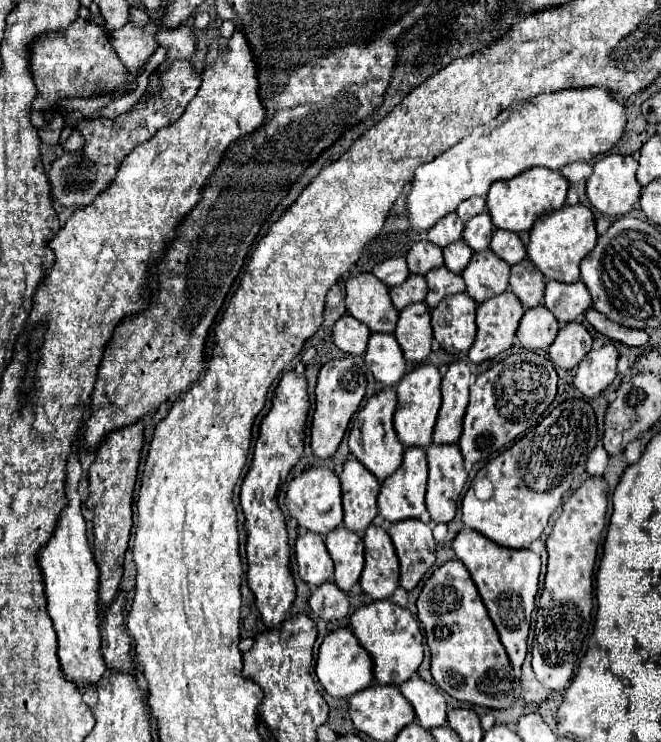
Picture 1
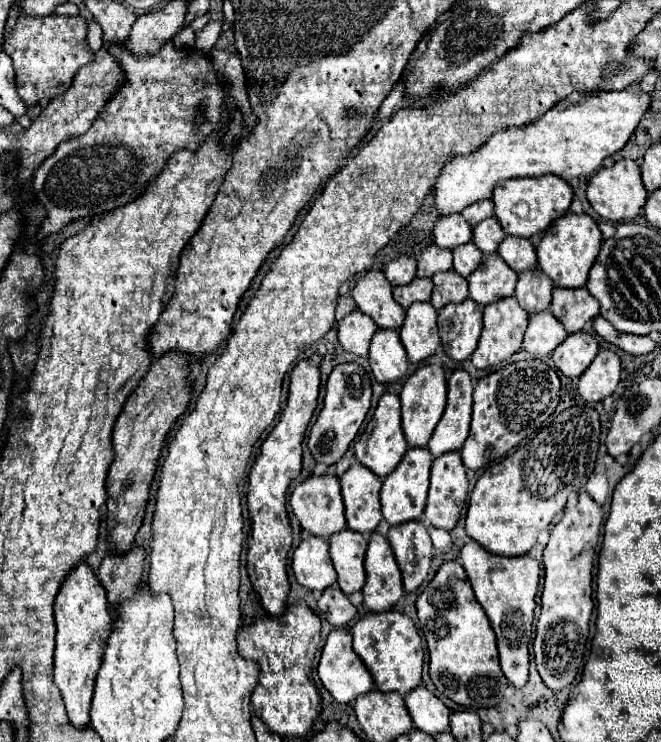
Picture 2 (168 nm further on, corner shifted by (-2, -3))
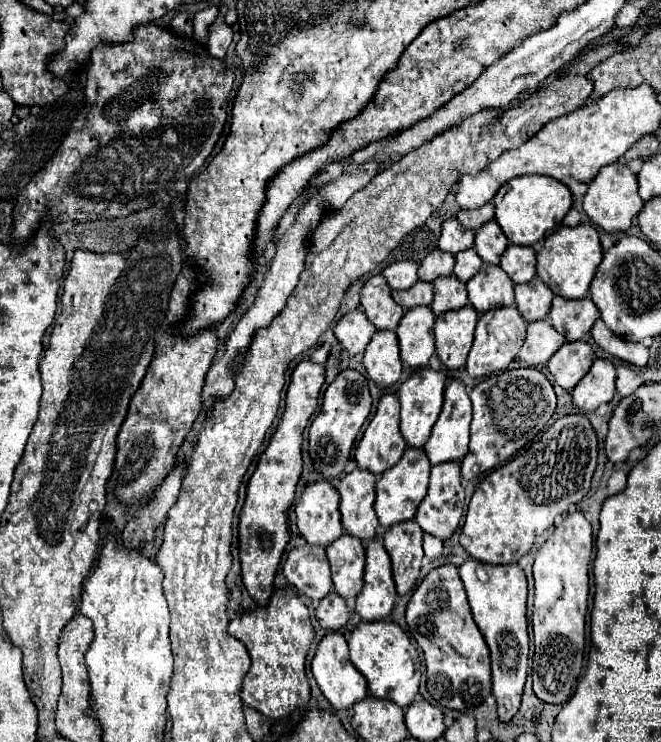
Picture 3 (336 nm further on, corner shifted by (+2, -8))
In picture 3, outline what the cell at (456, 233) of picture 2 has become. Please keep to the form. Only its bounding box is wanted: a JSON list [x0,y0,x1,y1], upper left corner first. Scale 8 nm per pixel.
[438,217,476,255]

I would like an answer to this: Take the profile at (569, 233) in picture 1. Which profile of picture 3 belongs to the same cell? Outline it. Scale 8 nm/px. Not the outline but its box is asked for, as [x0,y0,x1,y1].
[538,225,602,299]

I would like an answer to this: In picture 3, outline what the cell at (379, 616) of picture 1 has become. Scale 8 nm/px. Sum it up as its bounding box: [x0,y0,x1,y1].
[348,621,420,707]

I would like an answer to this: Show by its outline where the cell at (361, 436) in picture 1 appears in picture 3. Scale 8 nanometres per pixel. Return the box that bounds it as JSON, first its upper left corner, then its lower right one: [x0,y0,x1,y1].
[354,395,406,473]

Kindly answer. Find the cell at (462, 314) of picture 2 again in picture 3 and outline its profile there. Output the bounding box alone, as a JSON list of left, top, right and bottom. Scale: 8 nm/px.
[436,305,478,369]

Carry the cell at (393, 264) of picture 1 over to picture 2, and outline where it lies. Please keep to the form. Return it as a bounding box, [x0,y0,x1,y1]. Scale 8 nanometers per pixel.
[382,256,416,286]

